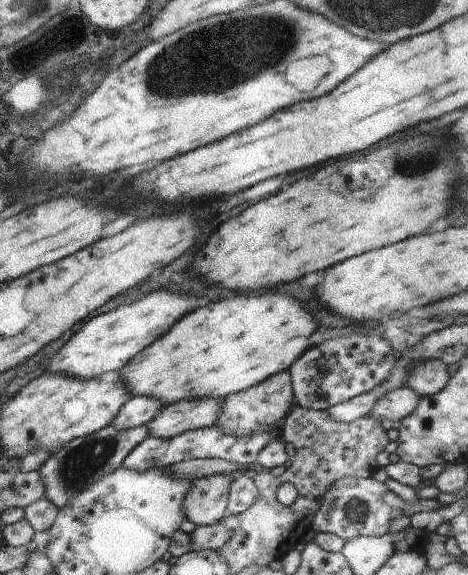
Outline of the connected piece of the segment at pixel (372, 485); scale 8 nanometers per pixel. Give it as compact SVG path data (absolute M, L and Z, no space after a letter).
M344 477L334 481L322 495L319 509L314 515L311 528L317 532L329 532L344 541L359 536L382 536L392 532L417 512L437 509L441 504L434 499L405 501L391 492L386 484L375 478Z

